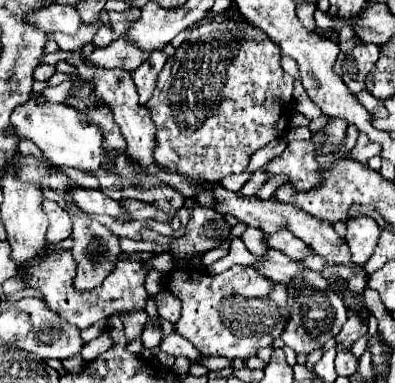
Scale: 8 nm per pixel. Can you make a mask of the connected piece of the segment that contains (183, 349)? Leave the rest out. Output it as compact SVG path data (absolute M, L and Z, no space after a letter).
M172 332L168 338L164 338L162 344L160 344L160 348L166 354L172 354L172 356L186 356L192 364L200 364L204 360L204 356L186 338L182 338L176 332Z

